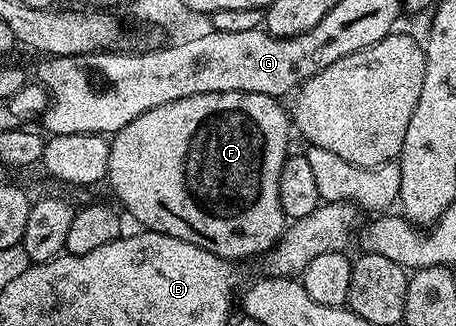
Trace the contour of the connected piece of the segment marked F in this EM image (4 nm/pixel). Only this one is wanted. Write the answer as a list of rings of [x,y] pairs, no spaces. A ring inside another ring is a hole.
[[[208,92],[195,94],[191,98],[179,98],[175,102],[167,102],[167,106],[155,106],[155,110],[147,110],[135,118],[135,122],[127,122],[123,130],[112,133],[109,140],[109,174],[107,184],[113,187],[117,195],[116,203],[122,209],[126,208],[142,229],[167,234],[171,238],[183,238],[183,242],[191,242],[203,250],[224,260],[238,262],[249,260],[252,256],[264,257],[275,245],[281,241],[281,235],[287,227],[285,207],[281,205],[281,172],[285,169],[285,161],[291,155],[289,149],[289,128],[291,132],[291,116],[288,111],[281,109],[280,99],[267,94],[254,92]]]

